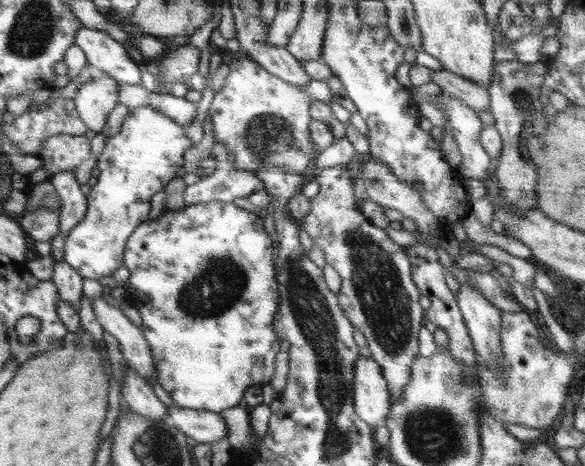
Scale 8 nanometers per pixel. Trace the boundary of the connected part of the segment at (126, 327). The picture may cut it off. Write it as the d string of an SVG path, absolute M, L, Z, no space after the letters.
M102 296L92 298L92 310L98 324L118 340L120 352L128 360L128 365L147 382L158 382L154 358L142 330L120 309L106 303Z

